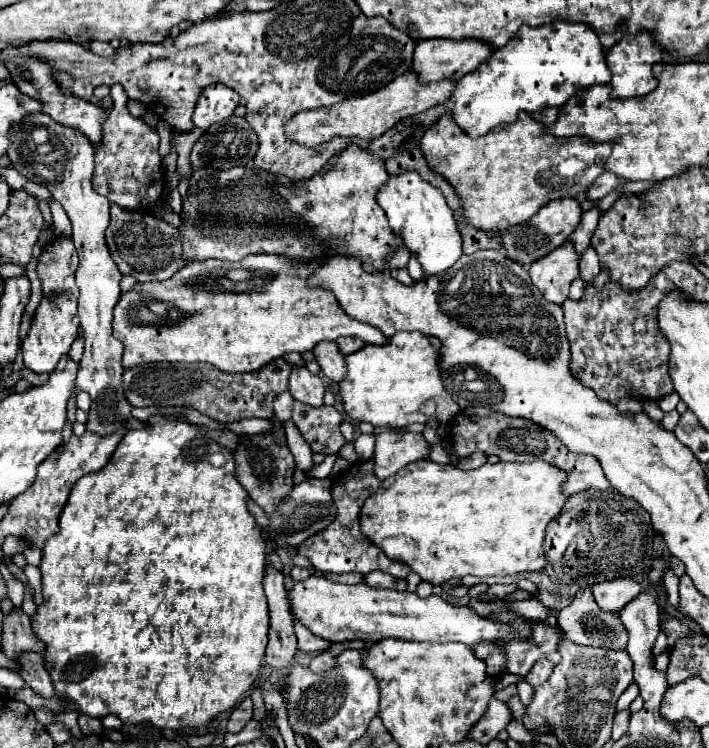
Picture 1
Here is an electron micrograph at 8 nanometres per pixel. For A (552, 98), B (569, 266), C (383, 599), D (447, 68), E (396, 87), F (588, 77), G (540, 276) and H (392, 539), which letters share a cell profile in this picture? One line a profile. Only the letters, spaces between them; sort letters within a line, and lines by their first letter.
A F
B G
C
D
E
H

